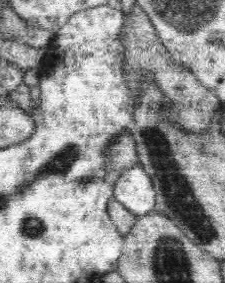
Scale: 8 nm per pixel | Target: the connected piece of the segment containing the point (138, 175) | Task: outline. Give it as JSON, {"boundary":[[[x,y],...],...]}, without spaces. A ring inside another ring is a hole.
{"boundary":[[[140,164],[122,173],[113,189],[113,198],[137,216],[144,216],[156,209],[152,178]]]}

